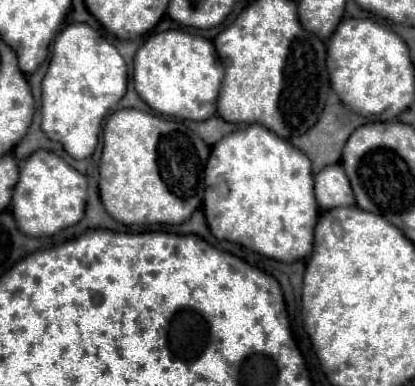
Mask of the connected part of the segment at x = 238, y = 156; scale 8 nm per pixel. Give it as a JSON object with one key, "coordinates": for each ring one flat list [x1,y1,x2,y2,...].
{"coordinates":[[250,124,248,128,230,132,212,148,202,183,198,188,204,188,204,196,198,210,202,210,207,225,218,240,234,242,280,262,296,262,310,256,314,246,318,204,312,196,312,166,302,150,274,132,268,132,262,124]]}

